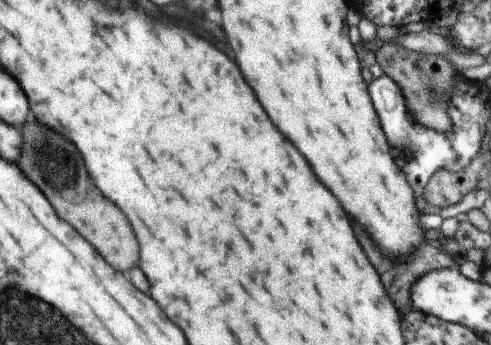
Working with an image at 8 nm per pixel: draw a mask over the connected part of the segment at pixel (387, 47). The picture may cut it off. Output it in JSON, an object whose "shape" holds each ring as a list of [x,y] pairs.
{"shape":[[[384,43],[374,50],[374,57],[383,75],[391,77],[405,94],[409,114],[425,127],[450,134],[452,119],[448,116],[449,95],[453,92],[455,68],[439,55],[416,53],[401,45]]]}

